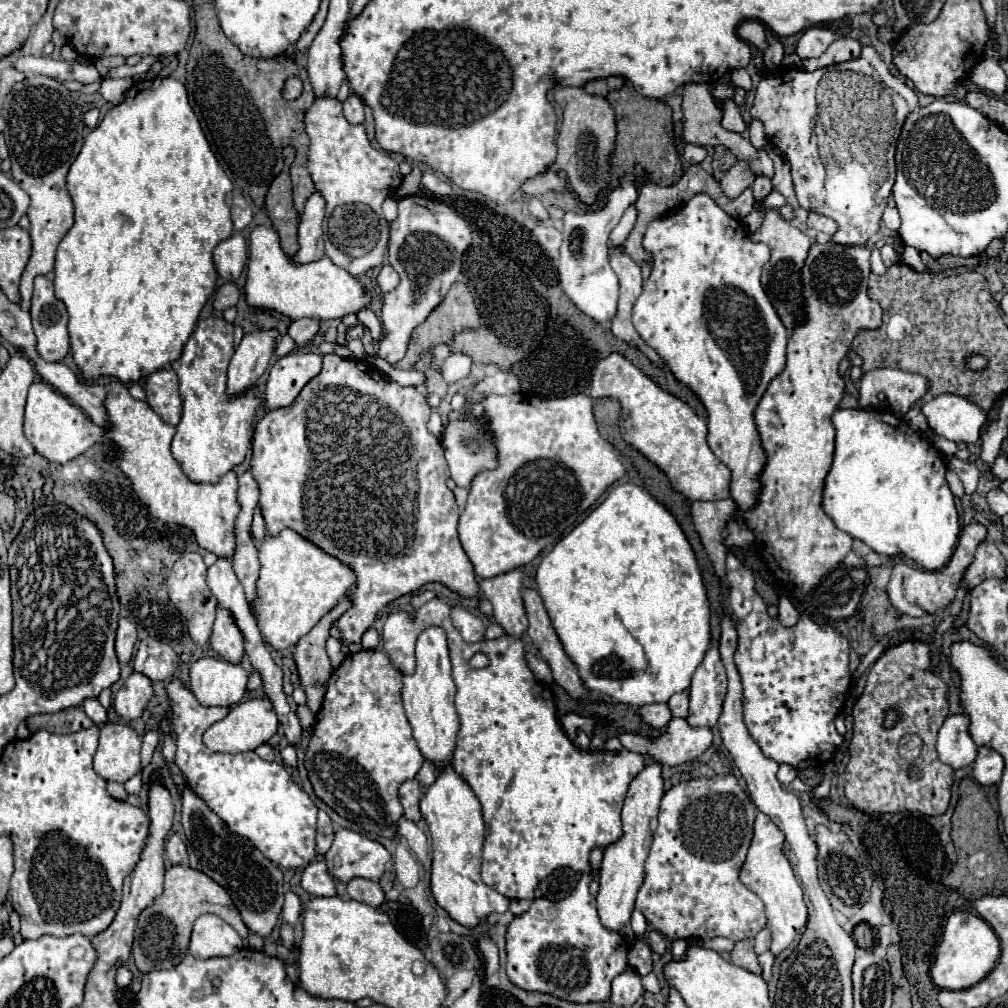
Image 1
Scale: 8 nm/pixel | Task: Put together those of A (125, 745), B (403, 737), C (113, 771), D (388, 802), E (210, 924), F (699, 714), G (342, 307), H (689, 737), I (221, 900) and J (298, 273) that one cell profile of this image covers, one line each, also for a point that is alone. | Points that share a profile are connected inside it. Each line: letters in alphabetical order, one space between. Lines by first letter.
A C
B D
E
F
G J
H
I

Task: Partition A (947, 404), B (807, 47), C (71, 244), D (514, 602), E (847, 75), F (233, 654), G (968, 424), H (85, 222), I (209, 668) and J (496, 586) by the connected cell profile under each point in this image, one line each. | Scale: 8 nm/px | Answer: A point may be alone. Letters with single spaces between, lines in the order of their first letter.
A G
B
C H
D J
E
F
I

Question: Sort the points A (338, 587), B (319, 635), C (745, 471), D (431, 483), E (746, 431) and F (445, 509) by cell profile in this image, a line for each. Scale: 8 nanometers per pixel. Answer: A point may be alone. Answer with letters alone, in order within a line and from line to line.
A
B
C E
D F

